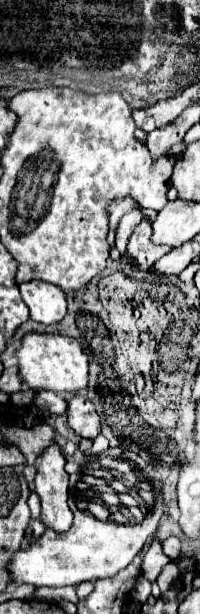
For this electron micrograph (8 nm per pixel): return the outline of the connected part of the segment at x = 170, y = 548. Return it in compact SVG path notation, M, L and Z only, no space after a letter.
M167 537L163 543L163 553L169 557L169 559L175 559L179 555L179 547L181 547L181 541L177 537Z

